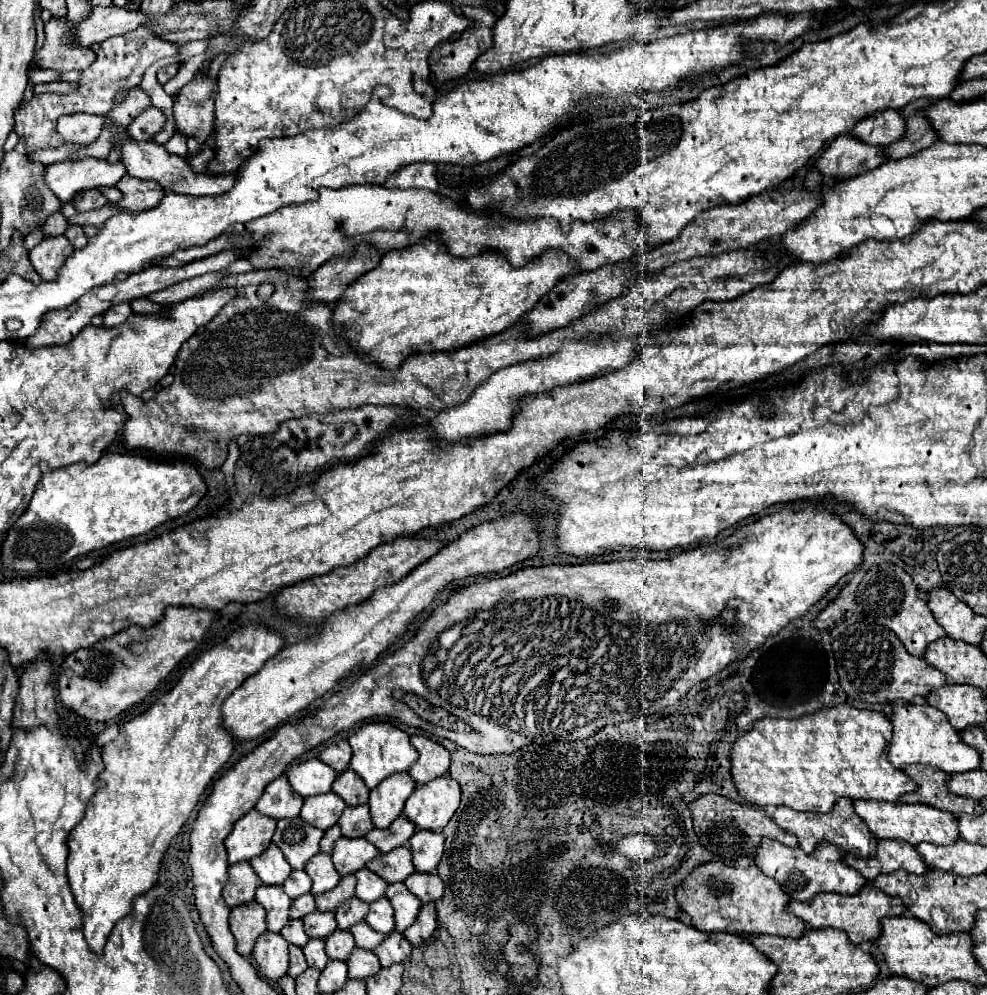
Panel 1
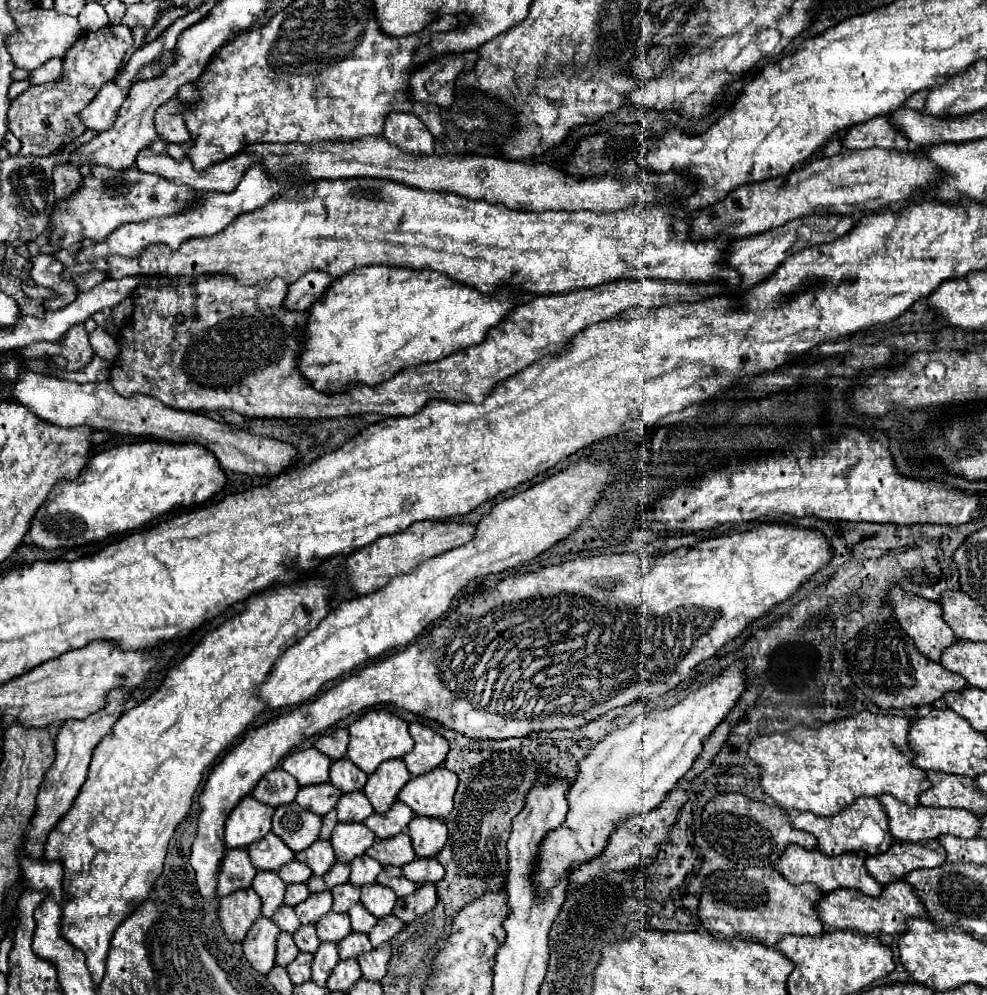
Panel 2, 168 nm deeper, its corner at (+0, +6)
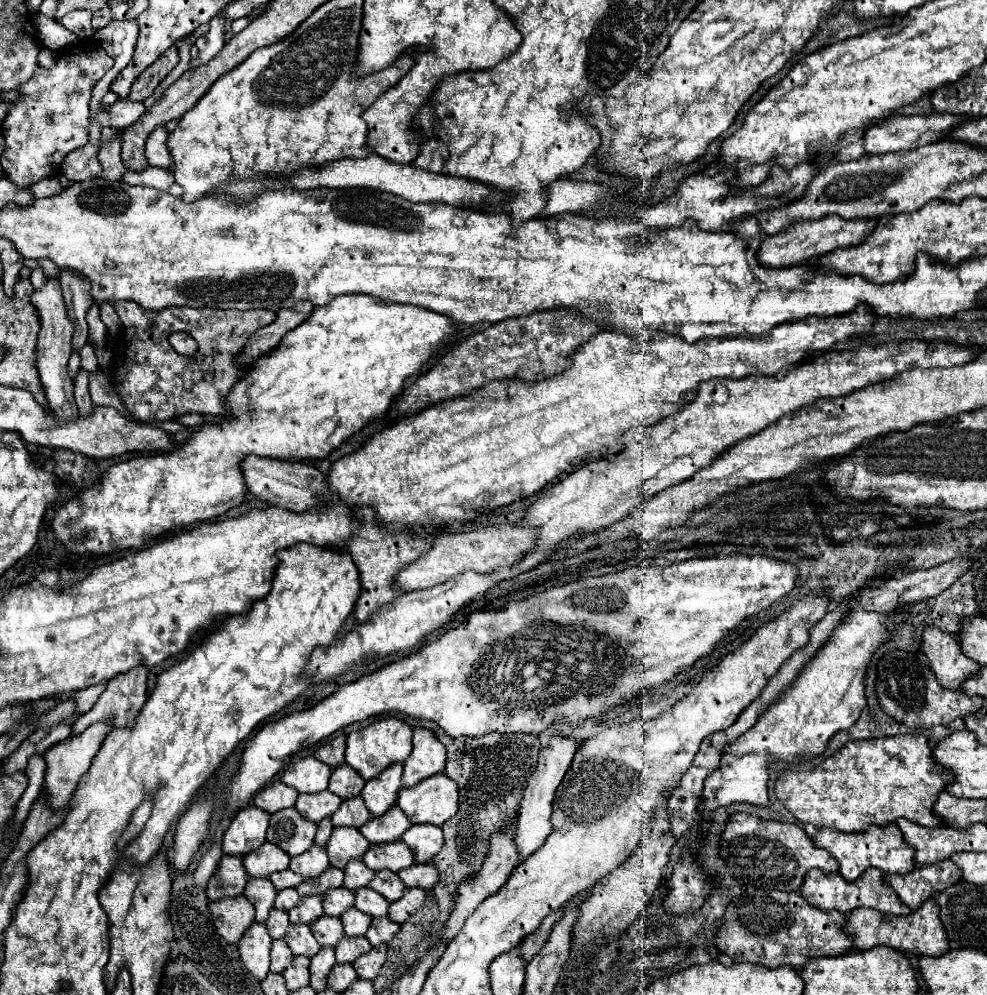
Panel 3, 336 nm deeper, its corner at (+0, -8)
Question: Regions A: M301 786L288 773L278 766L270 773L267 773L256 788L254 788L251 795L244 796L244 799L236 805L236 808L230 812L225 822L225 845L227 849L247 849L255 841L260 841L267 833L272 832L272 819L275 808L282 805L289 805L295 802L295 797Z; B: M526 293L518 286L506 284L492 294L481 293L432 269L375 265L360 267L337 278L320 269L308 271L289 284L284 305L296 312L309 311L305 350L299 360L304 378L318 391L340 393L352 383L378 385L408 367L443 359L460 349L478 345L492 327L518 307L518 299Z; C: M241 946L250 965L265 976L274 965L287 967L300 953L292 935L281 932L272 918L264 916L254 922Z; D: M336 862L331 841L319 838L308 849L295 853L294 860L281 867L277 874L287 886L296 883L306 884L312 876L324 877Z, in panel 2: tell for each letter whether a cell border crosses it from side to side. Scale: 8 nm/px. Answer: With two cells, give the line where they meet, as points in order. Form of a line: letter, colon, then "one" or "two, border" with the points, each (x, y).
A: two, border (251, 796), (264, 804), (275, 807)
B: two, border (335, 278), (309, 307), (309, 310)
C: two, border (280, 931), (277, 934), (275, 949), (276, 964)
D: two, border (295, 859), (303, 862), (313, 875)

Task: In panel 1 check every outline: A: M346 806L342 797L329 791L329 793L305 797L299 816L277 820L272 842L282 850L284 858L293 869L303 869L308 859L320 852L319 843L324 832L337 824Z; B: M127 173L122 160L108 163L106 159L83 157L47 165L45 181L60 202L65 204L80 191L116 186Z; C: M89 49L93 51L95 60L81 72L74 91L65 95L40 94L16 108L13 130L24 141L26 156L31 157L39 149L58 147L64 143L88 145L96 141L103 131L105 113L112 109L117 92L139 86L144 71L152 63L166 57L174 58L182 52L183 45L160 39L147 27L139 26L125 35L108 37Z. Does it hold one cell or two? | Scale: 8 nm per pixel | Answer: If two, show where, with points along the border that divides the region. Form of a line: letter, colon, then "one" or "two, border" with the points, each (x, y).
A: two, border (299, 816), (312, 824), (324, 831)
B: one
C: two, border (104, 116), (80, 111), (63, 114), (56, 122), (56, 131), (65, 142)

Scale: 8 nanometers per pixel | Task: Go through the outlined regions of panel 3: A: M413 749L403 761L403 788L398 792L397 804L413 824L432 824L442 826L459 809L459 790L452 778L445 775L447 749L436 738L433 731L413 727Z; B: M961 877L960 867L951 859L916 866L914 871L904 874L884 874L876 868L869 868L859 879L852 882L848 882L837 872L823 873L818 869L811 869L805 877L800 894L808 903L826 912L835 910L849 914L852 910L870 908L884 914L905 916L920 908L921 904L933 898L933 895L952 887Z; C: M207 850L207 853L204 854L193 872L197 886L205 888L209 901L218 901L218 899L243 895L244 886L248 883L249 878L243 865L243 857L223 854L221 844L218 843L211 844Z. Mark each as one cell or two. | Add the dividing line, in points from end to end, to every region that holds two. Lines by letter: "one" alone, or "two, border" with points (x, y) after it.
A: two, border (443, 772), (436, 772), (409, 787), (403, 787)
B: two, border (886, 874), (884, 877), (885, 883), (911, 910)
C: two, border (223, 854), (207, 880), (205, 888)

